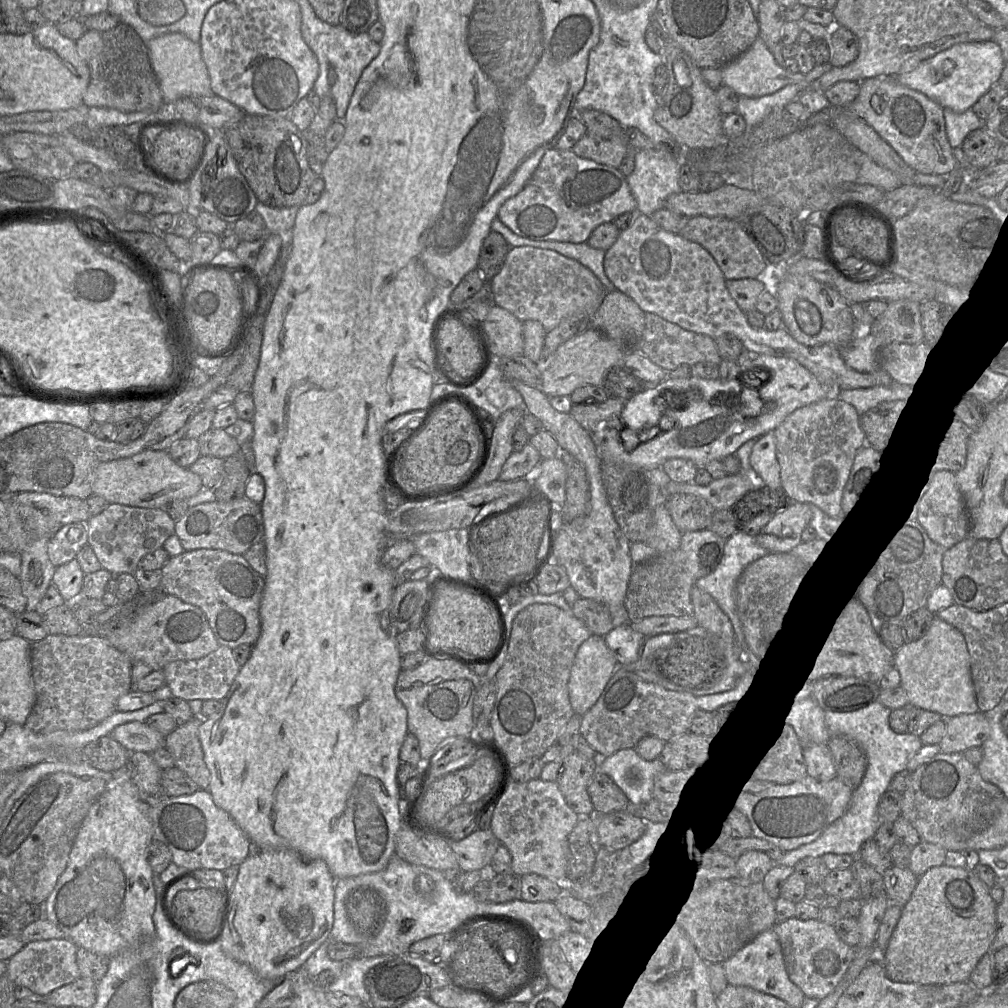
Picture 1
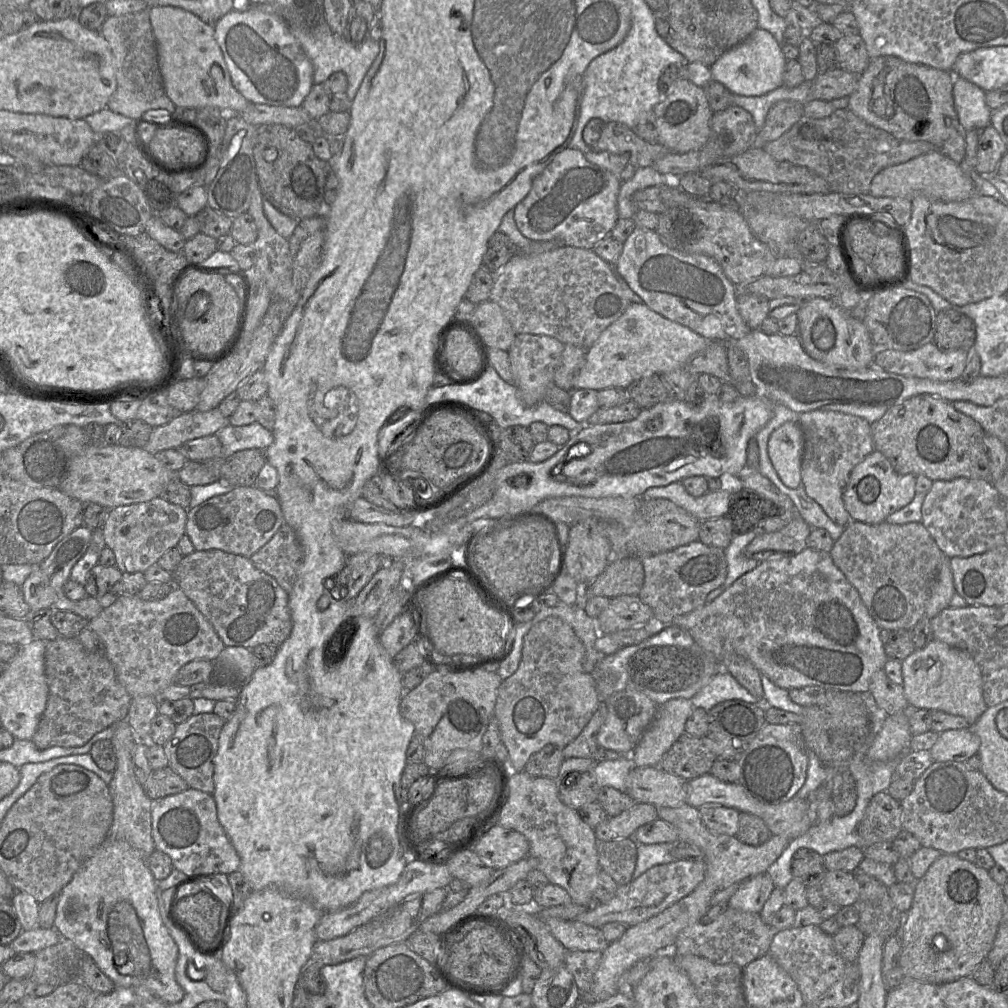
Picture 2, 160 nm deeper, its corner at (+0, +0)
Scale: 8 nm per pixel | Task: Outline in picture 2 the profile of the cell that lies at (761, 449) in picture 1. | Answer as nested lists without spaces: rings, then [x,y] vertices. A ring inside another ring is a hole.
[[[789,421],[774,432],[768,441],[768,455],[783,484],[796,489],[801,485],[803,432],[796,421]]]

